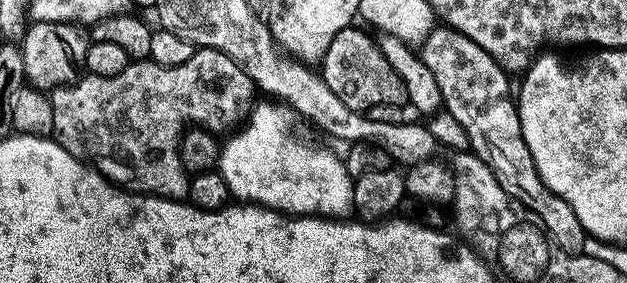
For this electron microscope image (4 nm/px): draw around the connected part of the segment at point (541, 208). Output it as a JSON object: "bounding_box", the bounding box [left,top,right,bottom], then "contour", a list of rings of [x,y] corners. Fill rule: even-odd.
{"bounding_box":[421,28,588,254],"contour":[[[450,28],[432,30],[426,42],[421,46],[421,57],[429,72],[437,80],[437,88],[443,97],[442,105],[465,128],[465,136],[469,136],[471,146],[484,146],[487,149],[485,161],[497,176],[501,188],[509,192],[516,202],[525,204],[541,220],[547,229],[547,235],[554,240],[566,254],[583,253],[582,245],[588,235],[581,228],[581,220],[573,213],[573,208],[561,200],[541,180],[537,172],[537,164],[533,164],[533,156],[529,152],[529,144],[525,144],[521,132],[519,107],[513,97],[513,86],[507,83],[508,71],[498,66],[473,40]]]}

